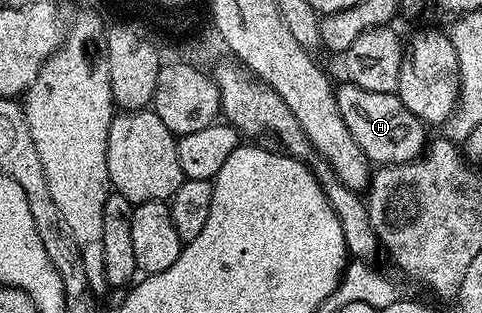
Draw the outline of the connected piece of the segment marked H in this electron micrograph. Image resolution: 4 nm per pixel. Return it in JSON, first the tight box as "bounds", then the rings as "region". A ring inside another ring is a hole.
{"bounds":[335,81,427,164],"region":[[[348,81],[342,82],[342,84],[342,87],[338,86],[335,91],[339,114],[343,117],[343,125],[347,125],[347,129],[351,129],[351,137],[355,137],[355,145],[359,145],[359,149],[363,149],[370,164],[406,163],[419,158],[427,146],[427,138],[425,139],[427,127],[419,117],[415,117],[415,113],[411,113],[411,109],[407,109],[407,105],[403,105],[403,101],[398,95],[394,92],[368,92]]]}

